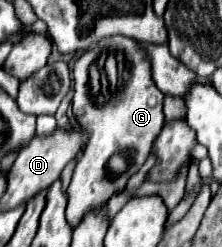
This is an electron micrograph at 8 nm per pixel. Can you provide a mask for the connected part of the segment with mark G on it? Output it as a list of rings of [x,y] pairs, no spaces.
[[[126,36],[104,38],[90,46],[76,60],[72,78],[76,124],[90,130],[90,142],[76,162],[68,188],[66,218],[74,228],[88,210],[100,208],[112,194],[124,190],[130,176],[146,162],[164,126],[164,94],[158,94],[154,86],[148,52]]]

